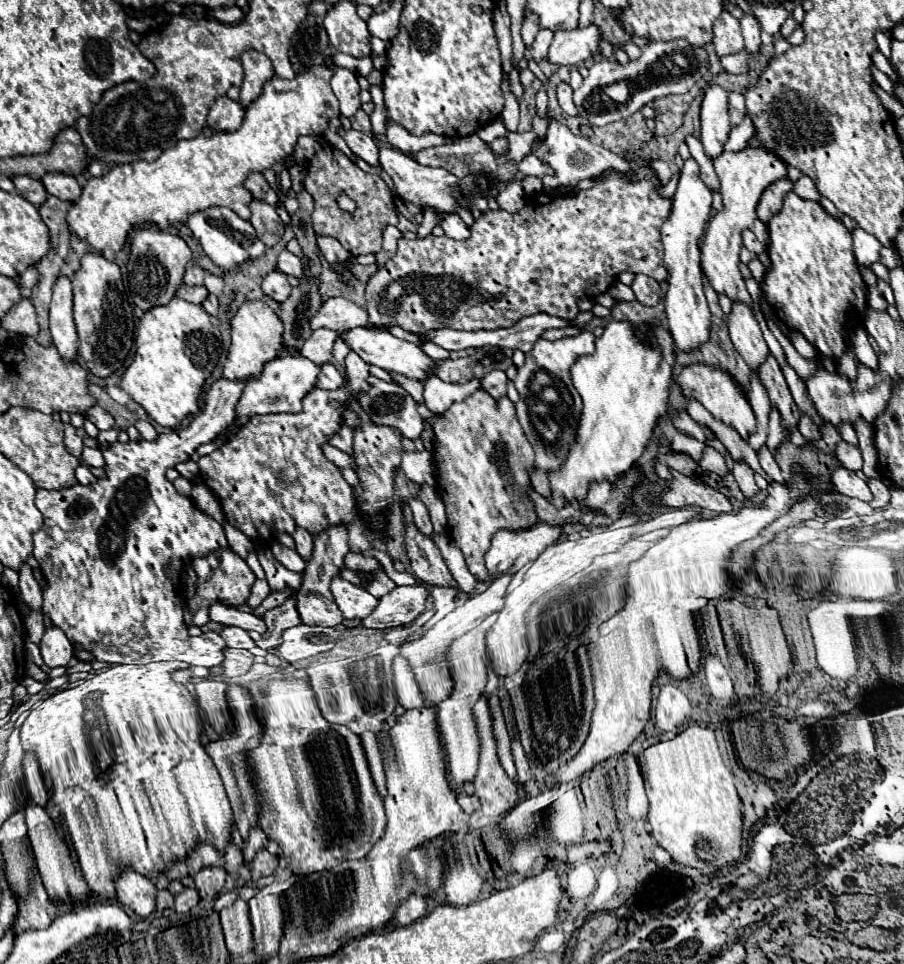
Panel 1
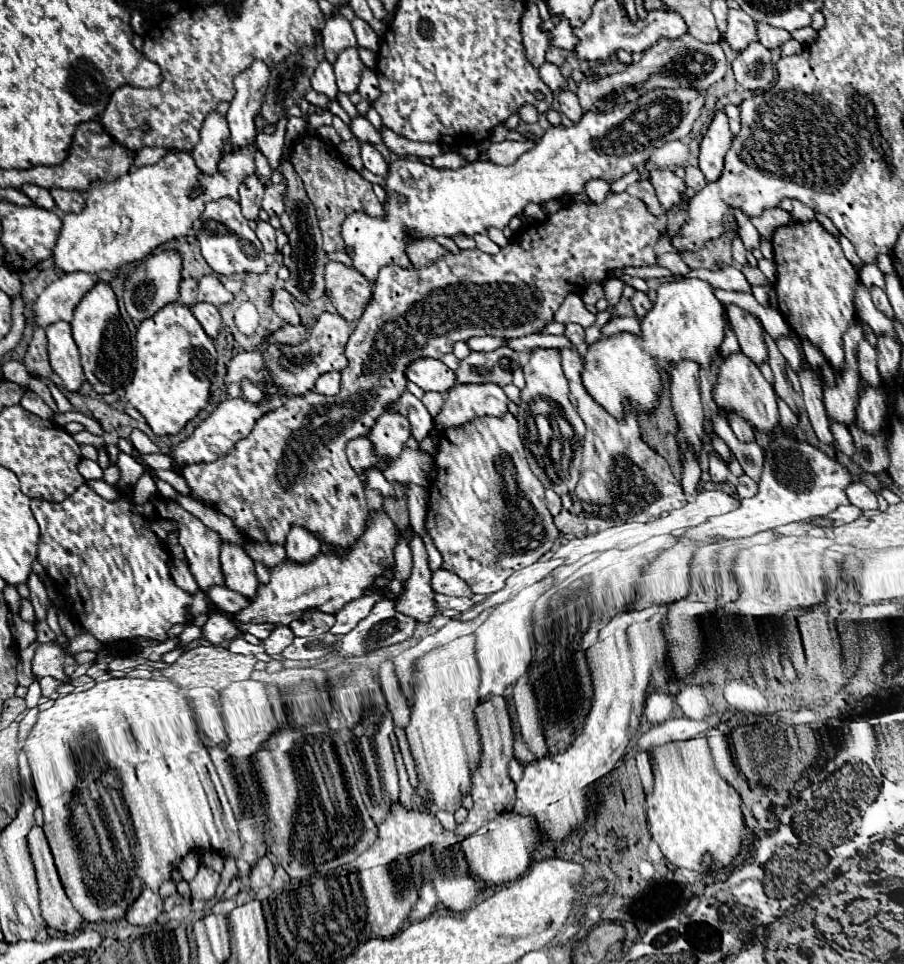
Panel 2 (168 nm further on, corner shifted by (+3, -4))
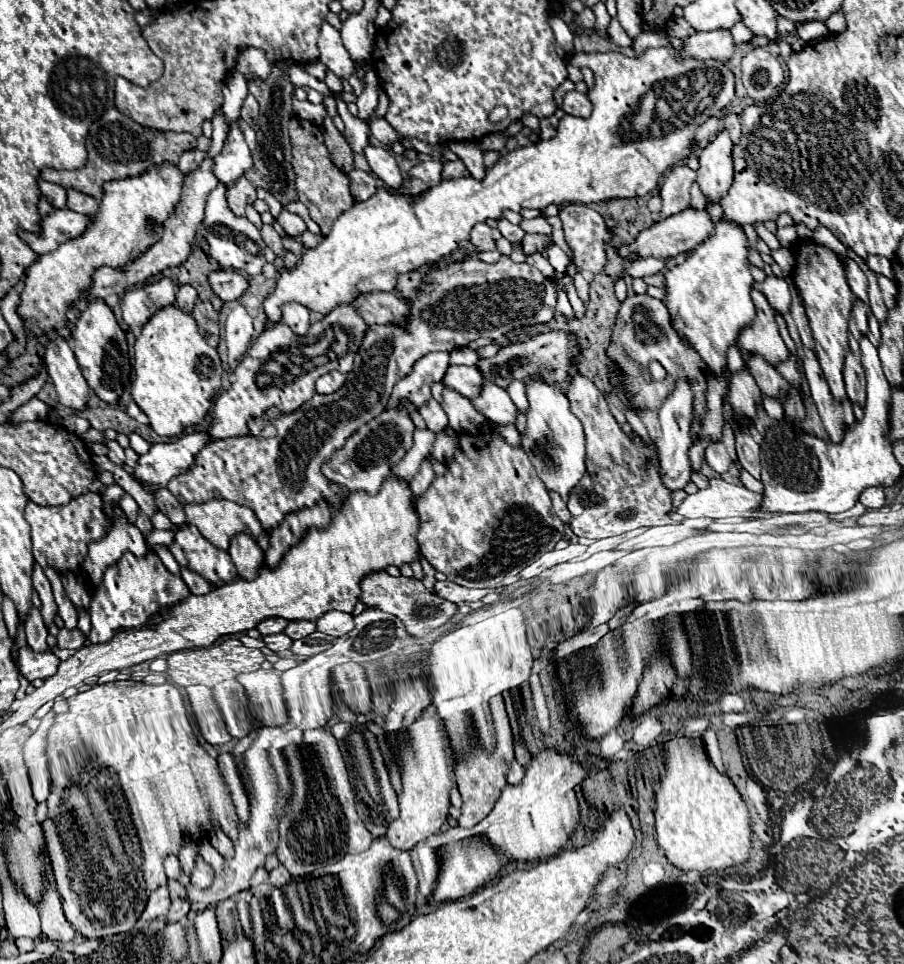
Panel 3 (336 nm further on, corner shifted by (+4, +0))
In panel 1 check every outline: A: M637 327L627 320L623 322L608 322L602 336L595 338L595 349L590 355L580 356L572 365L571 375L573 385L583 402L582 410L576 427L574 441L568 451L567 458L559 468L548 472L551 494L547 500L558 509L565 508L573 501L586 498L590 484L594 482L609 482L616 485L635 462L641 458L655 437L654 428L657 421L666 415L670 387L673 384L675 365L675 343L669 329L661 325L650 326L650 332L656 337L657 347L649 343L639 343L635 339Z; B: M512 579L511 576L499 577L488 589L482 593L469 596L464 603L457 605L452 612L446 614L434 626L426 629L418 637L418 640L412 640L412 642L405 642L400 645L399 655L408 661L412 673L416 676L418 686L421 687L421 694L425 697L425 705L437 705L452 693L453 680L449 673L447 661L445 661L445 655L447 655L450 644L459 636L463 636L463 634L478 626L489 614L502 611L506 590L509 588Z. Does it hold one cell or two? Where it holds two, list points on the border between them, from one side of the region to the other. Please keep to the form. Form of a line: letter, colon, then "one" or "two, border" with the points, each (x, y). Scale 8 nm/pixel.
A: one
B: one

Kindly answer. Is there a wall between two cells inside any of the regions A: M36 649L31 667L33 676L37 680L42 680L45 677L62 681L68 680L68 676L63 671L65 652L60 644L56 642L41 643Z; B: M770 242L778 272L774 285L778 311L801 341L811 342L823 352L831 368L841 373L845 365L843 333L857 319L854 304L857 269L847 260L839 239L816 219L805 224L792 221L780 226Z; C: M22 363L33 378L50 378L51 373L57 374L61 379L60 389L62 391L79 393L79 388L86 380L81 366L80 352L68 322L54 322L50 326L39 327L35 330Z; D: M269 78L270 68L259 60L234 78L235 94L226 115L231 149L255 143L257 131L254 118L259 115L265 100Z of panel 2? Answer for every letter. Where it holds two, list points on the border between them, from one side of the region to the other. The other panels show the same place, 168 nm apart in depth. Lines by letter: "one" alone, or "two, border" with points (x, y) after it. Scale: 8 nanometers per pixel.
A: one
B: one
C: two, border (43, 328), (47, 359), (52, 372)
D: one

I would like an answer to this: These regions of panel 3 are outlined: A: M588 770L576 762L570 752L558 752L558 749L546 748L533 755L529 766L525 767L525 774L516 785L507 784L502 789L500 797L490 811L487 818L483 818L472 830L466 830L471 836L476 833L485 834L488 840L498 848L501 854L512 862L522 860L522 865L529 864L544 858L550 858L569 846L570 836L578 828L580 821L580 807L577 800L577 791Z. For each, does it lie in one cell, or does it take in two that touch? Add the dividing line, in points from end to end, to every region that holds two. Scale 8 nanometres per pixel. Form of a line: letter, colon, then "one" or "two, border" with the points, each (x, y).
A: one

